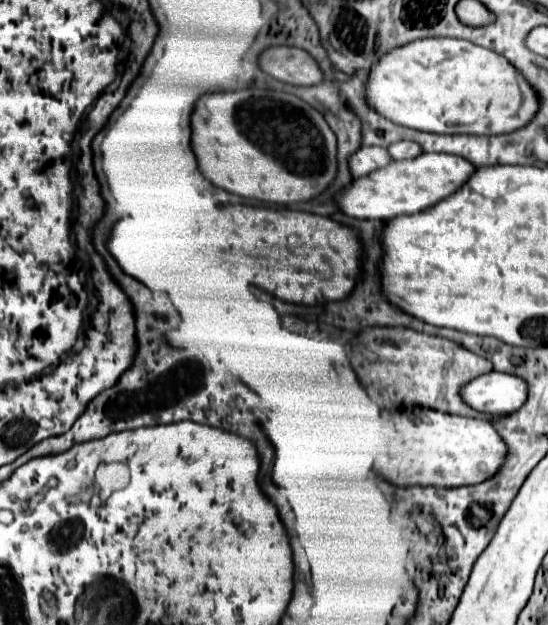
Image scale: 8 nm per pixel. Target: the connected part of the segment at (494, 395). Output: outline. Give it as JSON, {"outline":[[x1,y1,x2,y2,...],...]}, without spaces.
{"outline":[[490,372,474,378,462,390,464,402,474,410,488,414,512,414,528,398,528,386,524,378,504,372]]}

